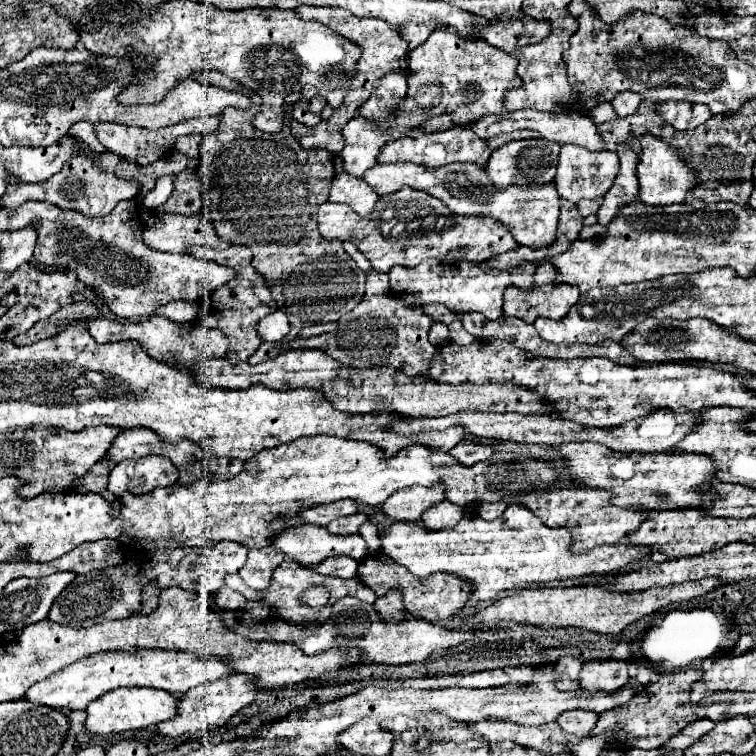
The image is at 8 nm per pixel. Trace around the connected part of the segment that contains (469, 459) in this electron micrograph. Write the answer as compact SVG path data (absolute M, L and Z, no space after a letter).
M459 442L451 452L449 452L459 464L463 466L471 466L477 462L487 460L493 454L491 446L481 446L481 444L473 444L473 442Z

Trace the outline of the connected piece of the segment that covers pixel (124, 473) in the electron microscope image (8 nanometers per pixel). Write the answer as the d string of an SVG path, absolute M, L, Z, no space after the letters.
M145 456L119 462L109 474L107 488L115 496L127 490L133 494L149 494L157 486L177 484L177 478L179 470L171 464L171 460L163 456Z

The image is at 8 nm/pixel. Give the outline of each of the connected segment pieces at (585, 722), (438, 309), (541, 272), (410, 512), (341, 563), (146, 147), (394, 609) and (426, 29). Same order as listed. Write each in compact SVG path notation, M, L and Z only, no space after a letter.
M569 710L557 718L557 724L565 732L571 732L575 736L587 736L595 728L595 722L597 722L597 714L587 710Z
M425 304L423 312L427 316L431 316L435 322L441 322L441 324L447 324L447 326L457 320L457 316L453 312L447 312L447 308L443 304Z
M545 262L537 268L535 272L535 288L531 292L521 292L519 288L515 286L509 286L505 290L505 316L511 316L511 318L519 318L519 320L525 320L529 324L533 324L537 318L551 318L551 320L561 320L563 316L569 314L571 306L579 300L579 288L575 286L567 286L567 284L561 284L561 286L555 286L551 280L555 278L555 268Z
M435 484L431 488L425 486L411 486L405 490L395 492L385 500L381 506L383 512L395 520L401 522L417 522L421 514L431 508L433 504L439 504L445 500L445 488L443 484Z
M333 556L309 568L329 578L353 578L357 574L357 562L351 556Z
M207 116L207 118L191 118L191 120L185 120L185 122L179 122L175 126L167 126L167 128L159 128L159 130L147 130L147 128L133 128L133 126L121 126L121 124L111 124L111 122L97 122L95 124L95 130L97 130L97 136L99 140L107 146L109 152L121 156L121 158L127 158L139 166L147 166L147 164L153 164L155 160L159 158L165 158L171 154L173 150L173 144L179 136L185 136L185 134L213 134L217 128L219 128L219 122L221 122L221 116Z
M393 588L393 592L387 592L387 596L381 596L375 600L375 610L379 618L387 624L391 622L403 622L405 620L405 608L403 608L403 594Z
M403 24L403 28L399 28L399 34L403 40L407 40L409 44L407 52L411 52L419 44L423 44L433 30L437 30L435 24Z

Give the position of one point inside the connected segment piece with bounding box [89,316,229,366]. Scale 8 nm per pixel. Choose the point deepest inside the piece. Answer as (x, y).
(159, 336)

